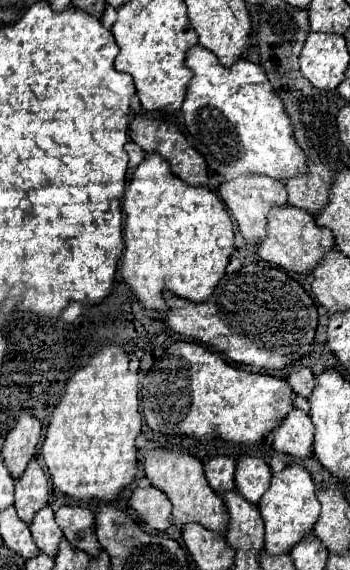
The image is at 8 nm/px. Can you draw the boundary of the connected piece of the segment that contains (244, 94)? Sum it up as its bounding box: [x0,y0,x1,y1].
[182,46,308,180]

